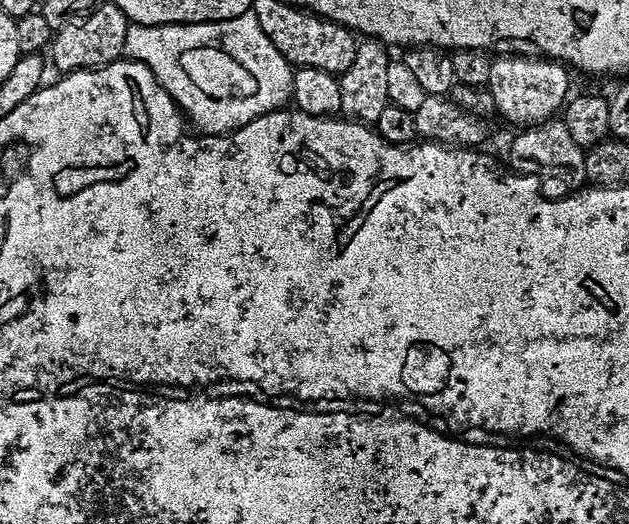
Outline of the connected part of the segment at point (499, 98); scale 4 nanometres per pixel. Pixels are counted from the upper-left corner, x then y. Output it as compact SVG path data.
M496 56L490 66L490 93L496 108L516 126L544 124L563 109L569 99L568 72L563 63L551 58L528 56Z

